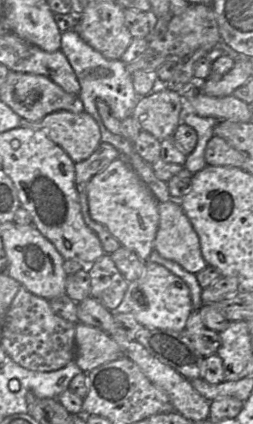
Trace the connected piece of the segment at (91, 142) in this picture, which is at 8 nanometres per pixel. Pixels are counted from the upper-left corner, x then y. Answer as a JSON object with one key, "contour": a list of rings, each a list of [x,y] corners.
{"contour":[[[59,110],[36,122],[21,118],[19,127],[41,130],[59,145],[74,163],[87,159],[101,142],[98,124],[85,111],[72,113]]]}

